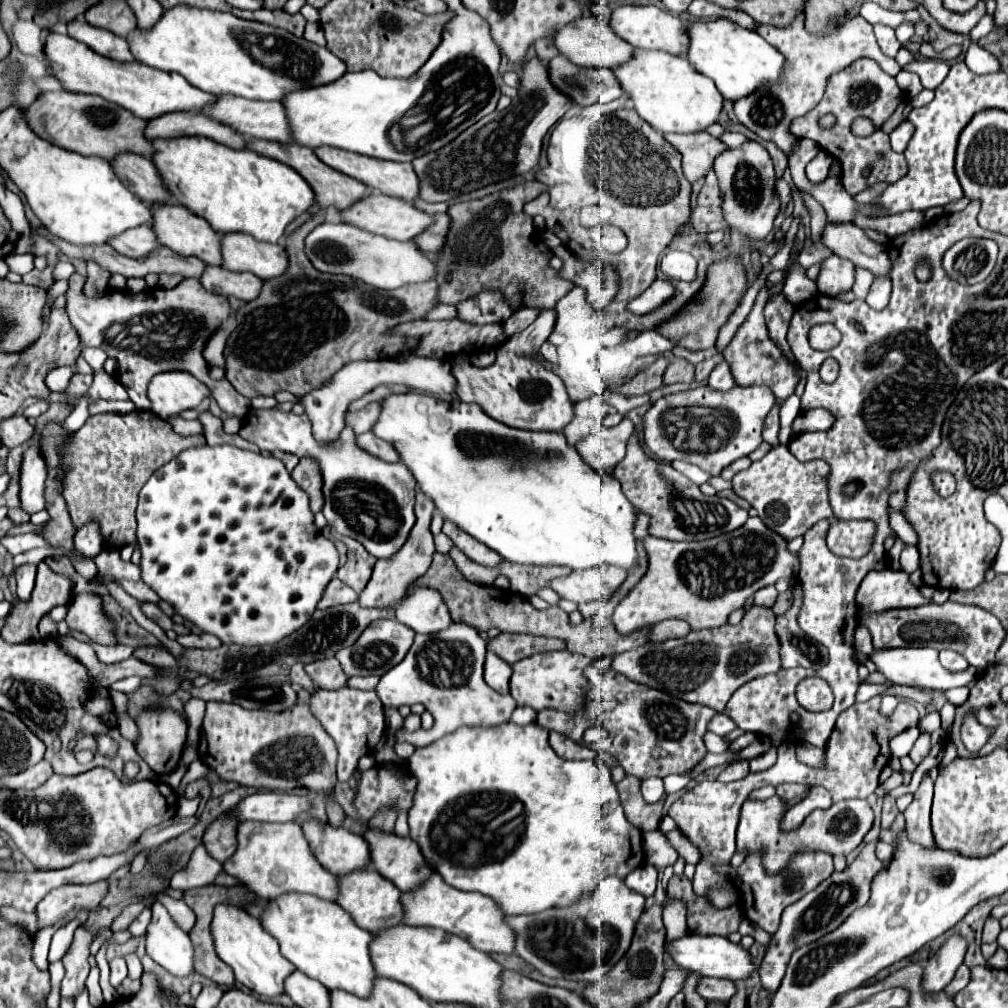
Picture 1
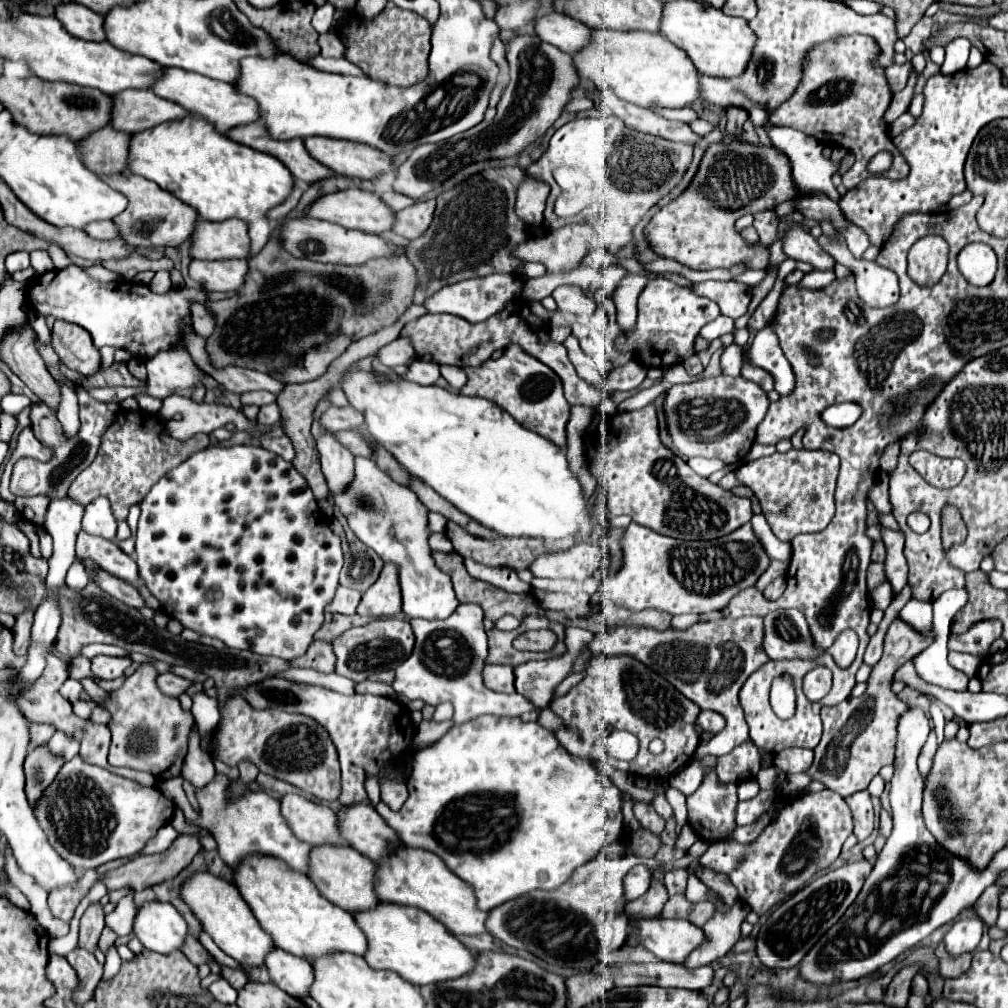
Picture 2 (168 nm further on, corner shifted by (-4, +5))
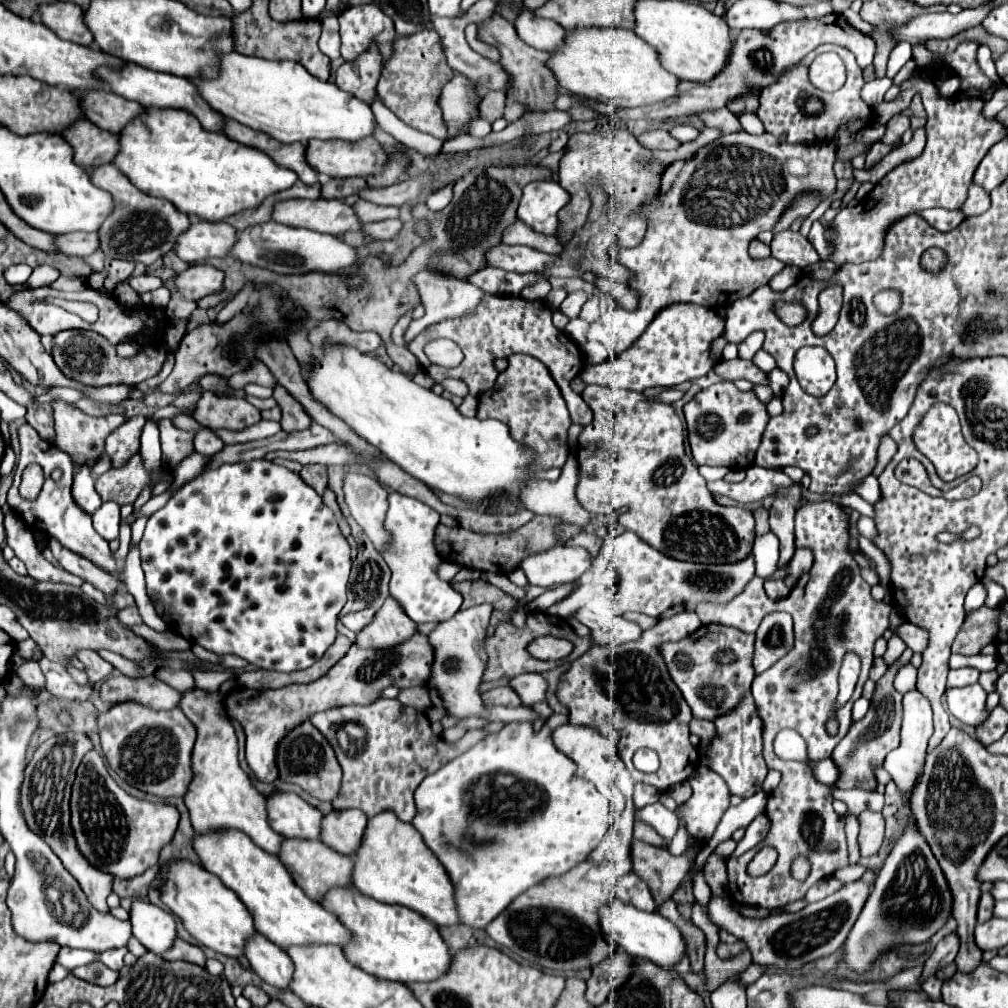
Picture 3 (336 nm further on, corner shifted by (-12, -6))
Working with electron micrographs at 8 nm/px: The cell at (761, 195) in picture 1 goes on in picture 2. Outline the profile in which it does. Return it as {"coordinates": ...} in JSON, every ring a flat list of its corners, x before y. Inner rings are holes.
{"coordinates":[[730,106,728,108,728,132,738,132,742,128,742,124,748,120,748,114,746,110,742,110,740,106]]}

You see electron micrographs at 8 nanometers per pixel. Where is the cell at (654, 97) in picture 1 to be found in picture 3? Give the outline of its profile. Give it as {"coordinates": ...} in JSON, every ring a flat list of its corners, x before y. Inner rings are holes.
{"coordinates":[[574,29,562,53,550,59,558,83,574,95,632,109,676,95,680,79,660,65,658,51,628,29]]}

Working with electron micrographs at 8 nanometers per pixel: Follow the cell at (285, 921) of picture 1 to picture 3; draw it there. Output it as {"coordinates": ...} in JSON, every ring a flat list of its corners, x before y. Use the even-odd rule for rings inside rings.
{"coordinates":[[226,833,226,837,200,835,194,841,194,849,210,873,214,873,228,889,232,889,254,917,256,931,268,941,286,951,292,945,338,945,346,947,354,935,346,929,340,919,326,911,322,905,312,901,292,879,286,865,270,853,262,853,242,833]]}

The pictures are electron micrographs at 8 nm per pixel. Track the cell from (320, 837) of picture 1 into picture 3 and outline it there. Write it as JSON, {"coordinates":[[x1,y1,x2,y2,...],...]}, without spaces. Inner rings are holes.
{"coordinates":[[276,793,270,801,270,825,286,839,320,839,322,813,296,793]]}

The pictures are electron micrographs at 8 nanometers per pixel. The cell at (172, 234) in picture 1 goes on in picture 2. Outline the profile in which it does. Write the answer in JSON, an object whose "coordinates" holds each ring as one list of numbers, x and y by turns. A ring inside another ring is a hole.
{"coordinates":[[118,174,118,178,106,178,100,176,104,182,108,182,110,188,122,192,128,198,128,206,118,218,112,222,118,222,118,236,124,242,130,242,134,248,150,248,150,246,178,246,186,242,194,230,194,222,198,218,198,212,174,198,170,192,162,190,154,182,136,176,136,174]]}

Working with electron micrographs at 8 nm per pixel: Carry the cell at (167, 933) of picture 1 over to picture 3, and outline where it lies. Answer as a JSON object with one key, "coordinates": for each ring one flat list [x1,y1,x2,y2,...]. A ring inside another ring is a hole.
{"coordinates":[[134,901,130,911,132,935,152,953,162,955,172,949,176,933,176,919,172,913,148,903]]}

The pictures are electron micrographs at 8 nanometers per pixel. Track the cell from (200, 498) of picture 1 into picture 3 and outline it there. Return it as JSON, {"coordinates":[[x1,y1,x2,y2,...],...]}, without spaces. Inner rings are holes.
{"coordinates":[[256,459,248,463,224,463,218,469,210,469,202,475,198,475,194,481,186,483,182,489,178,489,170,501,158,509,146,523,144,537,140,541,140,553,142,553,142,569,146,573,146,587,148,597,152,599,156,613,164,617,170,627,180,633,184,639,202,645,204,649,218,653,218,655,238,655,246,659,248,663,260,667,260,669,274,669,274,671,298,671,312,667,324,651,332,645,336,639,336,623,338,615,346,603,346,583,350,575,350,545,346,537,340,533,338,523,330,509,324,509,322,497,302,481,298,473,292,473,290,469,276,465,266,459]]}

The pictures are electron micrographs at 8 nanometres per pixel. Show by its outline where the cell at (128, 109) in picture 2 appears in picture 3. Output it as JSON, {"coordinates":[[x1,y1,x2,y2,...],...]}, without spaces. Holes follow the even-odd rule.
{"coordinates":[[82,93,86,97,86,113,90,113,88,121,98,125,104,131,120,133,130,121,136,119,136,115,142,115,146,111,144,105,138,101,130,101,126,97,120,97,116,93]]}

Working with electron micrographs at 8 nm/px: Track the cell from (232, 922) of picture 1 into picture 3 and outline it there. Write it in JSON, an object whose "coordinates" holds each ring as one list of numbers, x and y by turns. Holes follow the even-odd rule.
{"coordinates":[[176,861,166,865,170,869,170,881,166,889,160,889,160,899,170,907,170,911,184,923,188,933,208,949,228,957,244,957,244,947,248,939,256,933,254,919,246,905,236,897,234,891,222,885,216,875,210,875,204,867,190,861]]}

